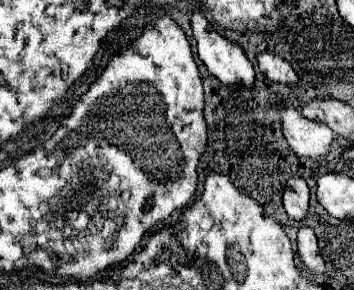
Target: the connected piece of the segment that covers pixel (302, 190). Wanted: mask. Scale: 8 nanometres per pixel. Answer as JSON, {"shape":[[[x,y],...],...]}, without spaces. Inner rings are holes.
{"shape":[[[302,177],[288,179],[288,185],[282,195],[282,203],[284,203],[288,217],[292,217],[296,221],[306,217],[306,213],[308,213],[308,185]]]}

